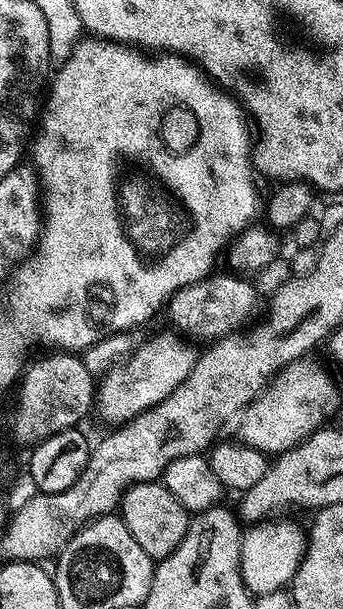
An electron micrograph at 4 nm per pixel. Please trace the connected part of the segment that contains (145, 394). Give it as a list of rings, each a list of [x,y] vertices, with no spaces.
[[[157,334],[154,338],[147,339],[128,357],[109,366],[100,375],[95,386],[95,414],[97,410],[103,421],[113,422],[109,424],[130,422],[136,414],[142,414],[144,410],[157,406],[164,398],[171,396],[171,392],[179,388],[179,384],[183,384],[199,354],[184,342],[184,337],[173,334]]]

